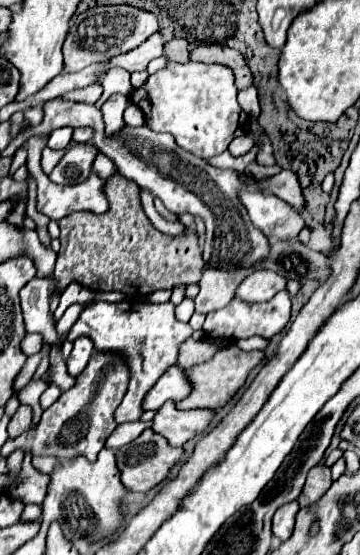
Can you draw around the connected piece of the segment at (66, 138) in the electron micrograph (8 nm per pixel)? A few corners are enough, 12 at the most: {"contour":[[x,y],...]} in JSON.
{"contour":[[71,127],[51,133],[47,147],[65,149],[73,137]]}

